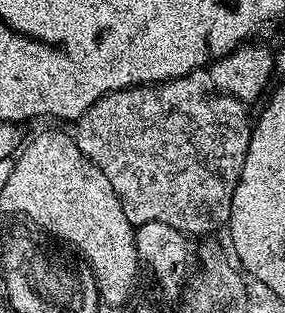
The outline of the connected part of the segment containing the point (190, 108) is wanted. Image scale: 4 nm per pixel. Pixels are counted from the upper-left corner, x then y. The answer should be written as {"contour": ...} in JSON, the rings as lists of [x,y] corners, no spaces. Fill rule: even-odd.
{"contour":[[[206,70],[191,71],[176,79],[165,79],[158,83],[146,85],[132,85],[124,87],[121,91],[110,91],[105,97],[101,97],[85,112],[74,124],[73,134],[81,153],[85,153],[109,177],[109,185],[117,193],[117,197],[123,206],[123,212],[127,218],[136,224],[141,223],[167,223],[182,233],[192,231],[195,235],[201,235],[205,231],[215,231],[219,226],[226,224],[231,218],[231,198],[235,192],[237,181],[241,177],[241,169],[245,165],[245,157],[251,140],[252,120],[247,120],[248,108],[239,99],[232,95],[225,95],[216,91],[210,74]]]}

